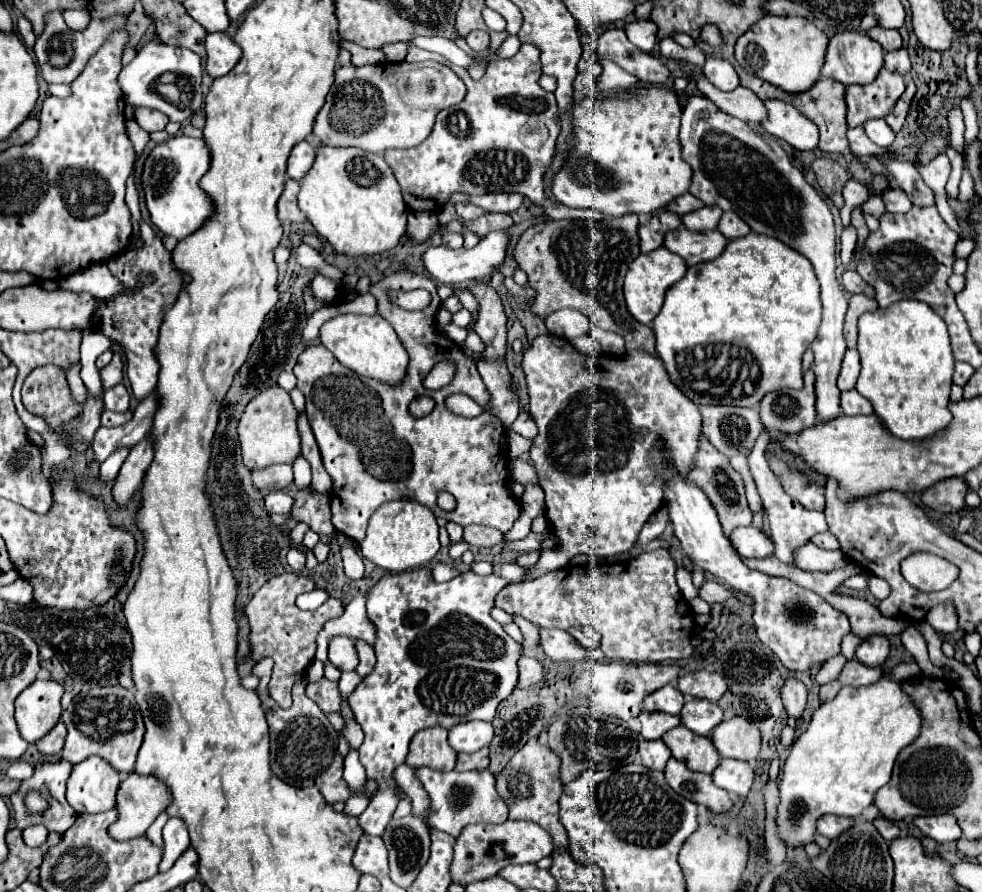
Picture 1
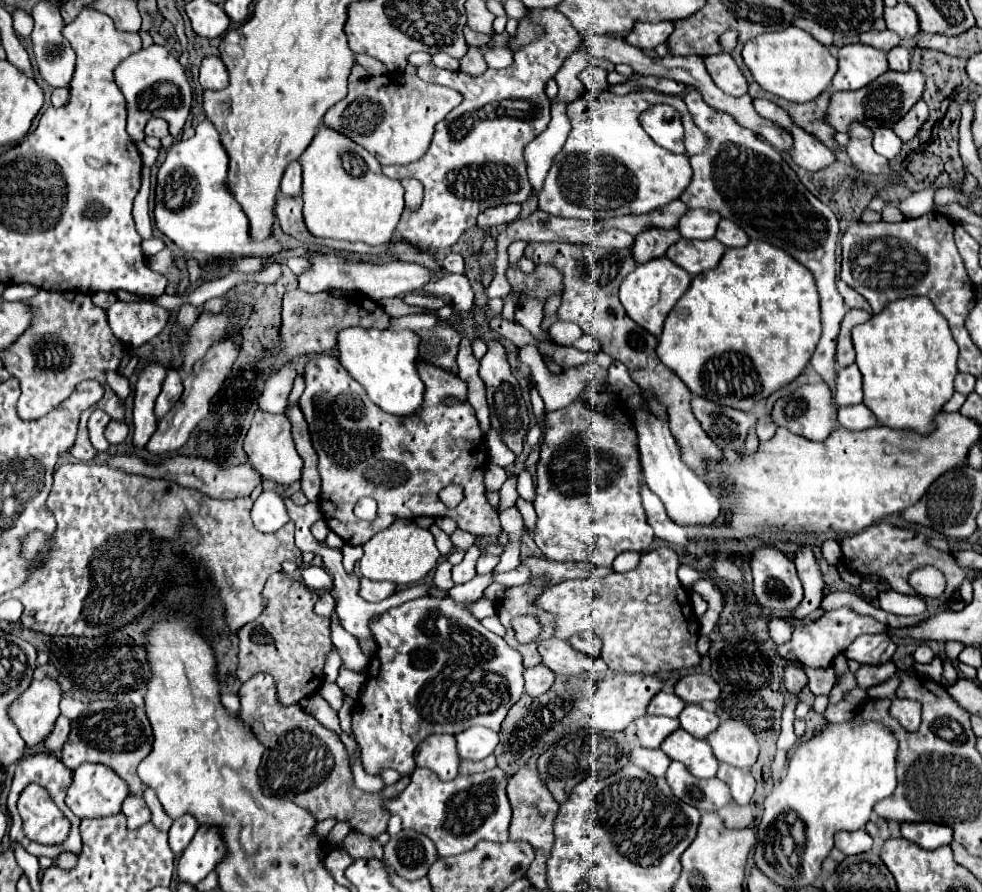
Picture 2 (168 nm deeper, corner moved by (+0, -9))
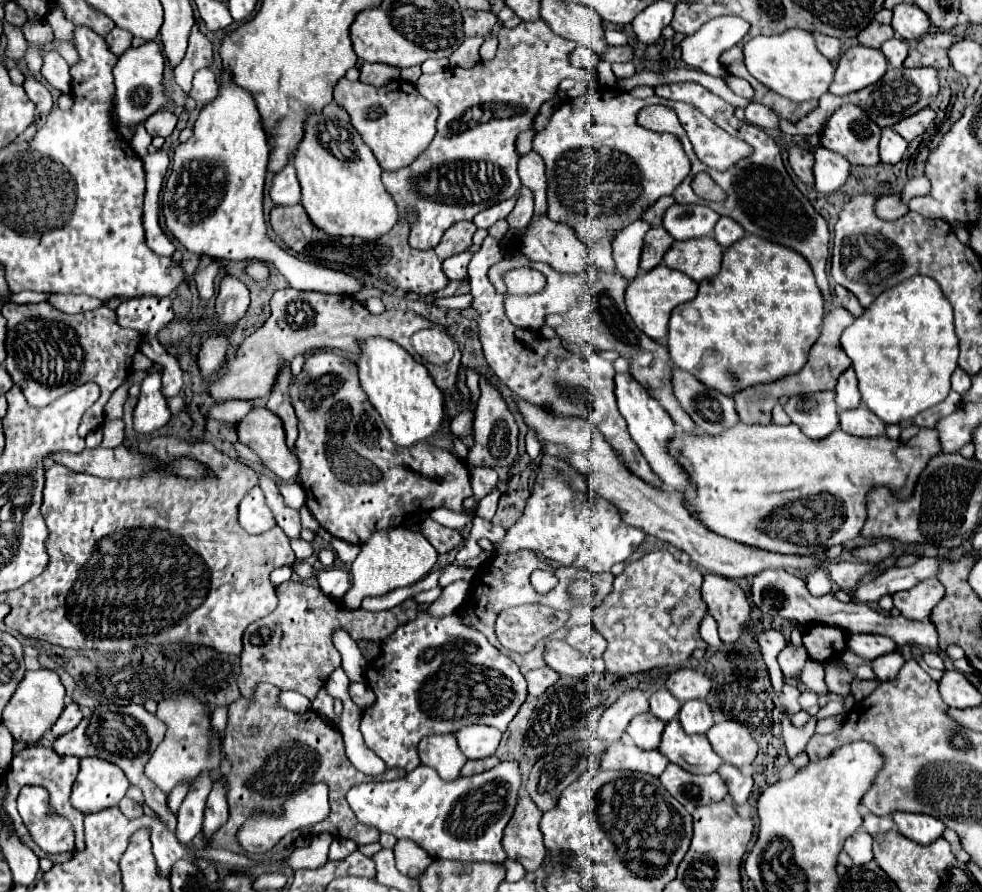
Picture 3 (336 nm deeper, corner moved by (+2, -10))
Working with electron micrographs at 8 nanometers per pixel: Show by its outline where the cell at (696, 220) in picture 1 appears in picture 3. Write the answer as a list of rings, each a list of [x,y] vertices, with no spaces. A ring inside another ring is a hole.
[[[675,204],[665,212],[663,228],[675,240],[689,240],[689,238],[711,236],[717,220],[719,220],[719,214],[709,206]]]

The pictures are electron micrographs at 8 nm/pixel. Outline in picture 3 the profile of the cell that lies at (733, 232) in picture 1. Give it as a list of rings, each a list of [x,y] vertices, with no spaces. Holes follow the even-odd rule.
[[[719,218],[719,222],[715,224],[715,240],[723,248],[741,240],[743,234],[745,234],[745,230],[741,230],[741,226],[737,226],[737,222],[733,222],[731,218]]]

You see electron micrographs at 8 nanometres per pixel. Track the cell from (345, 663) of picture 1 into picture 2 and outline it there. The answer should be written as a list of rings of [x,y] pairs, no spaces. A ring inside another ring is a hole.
[[[341,667],[339,677],[337,677],[337,685],[343,689],[343,693],[347,697],[351,697],[351,699],[357,701],[361,697],[363,689],[365,689],[365,677],[361,677],[359,673],[353,673],[353,671]]]

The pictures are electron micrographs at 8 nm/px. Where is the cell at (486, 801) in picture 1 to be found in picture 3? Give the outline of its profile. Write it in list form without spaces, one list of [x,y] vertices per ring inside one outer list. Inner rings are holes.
[[[501,762],[495,768],[453,782],[445,782],[429,766],[417,766],[405,778],[395,782],[371,782],[353,786],[347,802],[359,822],[389,832],[395,838],[411,838],[421,844],[433,858],[451,860],[489,860],[503,862],[507,858],[501,838],[503,828],[513,816],[521,772],[517,762]]]

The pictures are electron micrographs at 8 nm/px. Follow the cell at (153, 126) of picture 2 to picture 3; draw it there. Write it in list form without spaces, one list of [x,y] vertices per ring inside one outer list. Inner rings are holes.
[[[161,110],[161,112],[153,114],[145,122],[145,128],[147,128],[147,132],[151,136],[163,136],[163,138],[167,138],[173,132],[175,124],[177,124],[177,116],[173,112],[169,112],[169,110]]]

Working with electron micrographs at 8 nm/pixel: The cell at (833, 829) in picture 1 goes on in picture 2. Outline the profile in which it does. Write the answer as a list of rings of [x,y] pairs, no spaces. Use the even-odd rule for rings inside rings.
[[[839,831],[835,835],[835,847],[841,849],[845,855],[865,853],[873,847],[873,839],[867,831]]]

